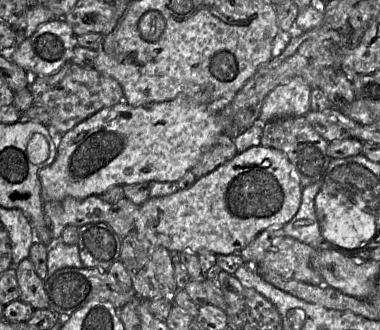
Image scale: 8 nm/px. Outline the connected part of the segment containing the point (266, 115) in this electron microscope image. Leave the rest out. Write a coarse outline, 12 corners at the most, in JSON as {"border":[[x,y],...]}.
{"border":[[301,77],[276,86],[257,122],[305,116],[312,88]]}

